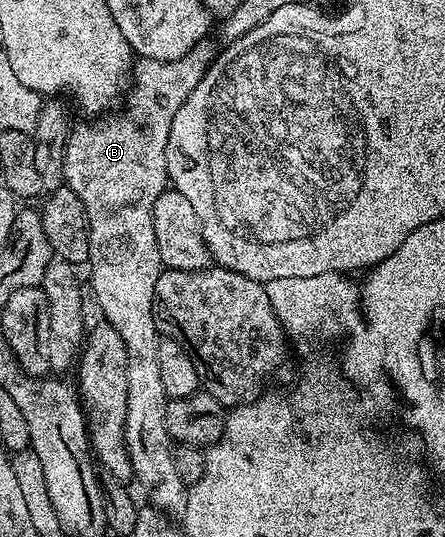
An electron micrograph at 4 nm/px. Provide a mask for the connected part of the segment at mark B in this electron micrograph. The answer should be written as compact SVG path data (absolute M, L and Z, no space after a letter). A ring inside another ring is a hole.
M202 43L196 45L186 57L180 57L174 61L160 61L159 59L147 59L146 57L140 58L131 70L131 84L127 90L127 96L124 98L123 108L120 111L114 112L112 115L106 116L104 119L90 120L93 121L90 125L81 125L78 129L76 126L76 128L70 132L69 141L66 144L65 162L63 163L64 184L68 186L71 191L75 191L75 194L83 201L83 207L86 208L90 239L90 253L87 265L88 268L93 268L92 300L93 297L97 300L97 305L101 308L100 316L111 327L115 327L115 331L119 331L119 336L123 339L123 344L127 346L127 419L125 420L125 445L129 449L129 458L133 464L133 475L136 484L141 484L142 487L149 492L148 500L153 506L170 515L184 514L185 504L187 503L187 486L183 483L183 479L179 479L179 475L175 471L175 459L173 458L175 442L167 431L167 419L165 418L167 398L165 396L165 388L163 387L163 378L159 376L159 343L161 342L163 333L159 328L158 314L155 312L155 283L159 279L163 264L159 255L159 246L155 239L155 228L152 222L152 205L155 203L155 199L158 199L160 193L165 191L170 184L169 136L171 135L171 123L175 123L175 115L178 113L179 107L183 107L183 103L187 103L187 95L191 95L191 91L195 91L195 87L201 82L203 75L209 70L209 66L212 65L214 56L215 49L212 49L209 43Z

